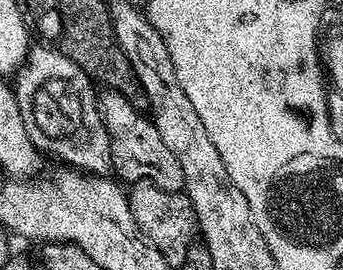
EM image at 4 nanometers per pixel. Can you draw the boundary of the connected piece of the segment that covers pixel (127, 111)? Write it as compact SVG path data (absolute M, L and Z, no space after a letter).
M110 92L107 95L104 125L111 137L110 164L113 173L118 173L117 177L126 184L147 182L156 188L164 188L164 192L181 191L184 187L184 172L180 172L176 156L168 152L168 144L160 140L160 132L154 127L153 121L145 113L137 114L135 107L121 94Z

